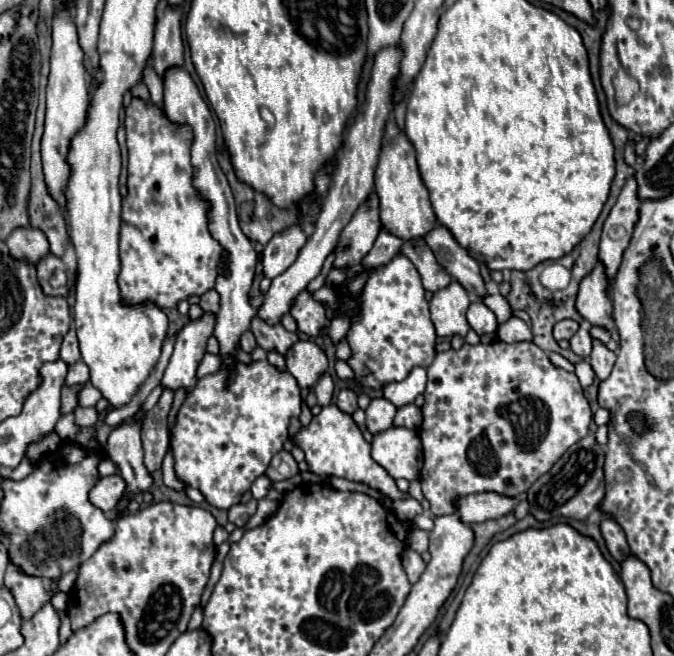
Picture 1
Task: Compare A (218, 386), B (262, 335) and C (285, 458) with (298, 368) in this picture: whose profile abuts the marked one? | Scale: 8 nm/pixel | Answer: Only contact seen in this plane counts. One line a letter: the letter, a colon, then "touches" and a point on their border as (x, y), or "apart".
A: touches (295, 378)
B: touches (291, 346)
C: apart

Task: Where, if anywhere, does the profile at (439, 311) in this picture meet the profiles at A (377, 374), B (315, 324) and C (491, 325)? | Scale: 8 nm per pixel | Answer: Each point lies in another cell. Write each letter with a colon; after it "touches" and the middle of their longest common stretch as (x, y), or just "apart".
A: touches (431, 319)
B: apart
C: touches (466, 315)

